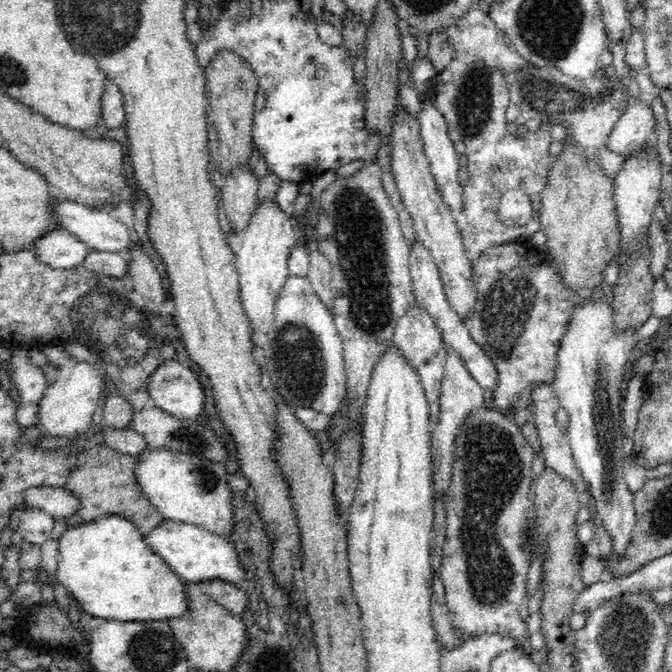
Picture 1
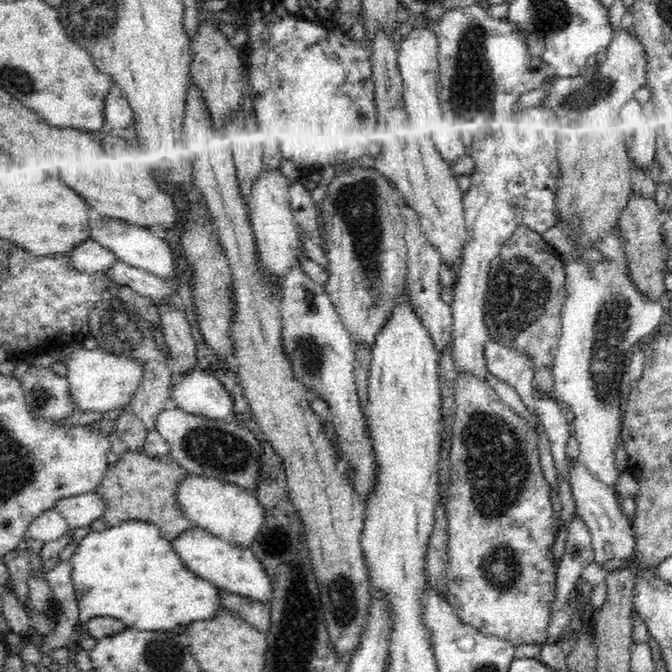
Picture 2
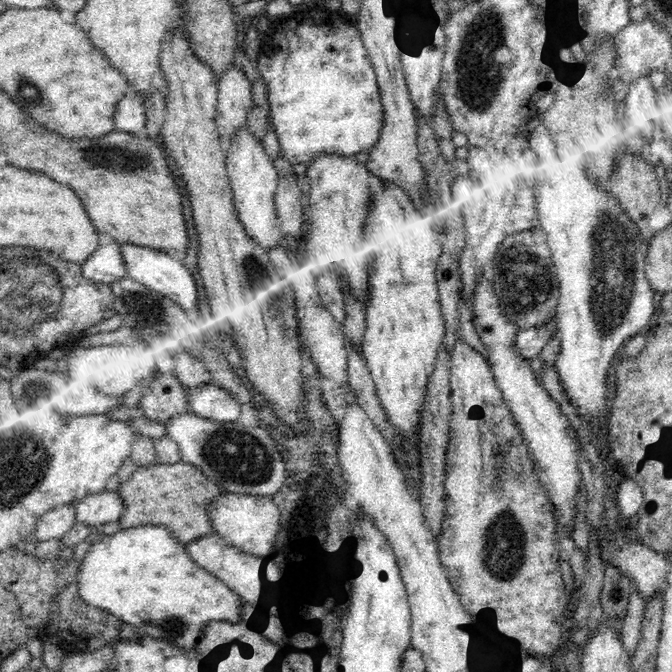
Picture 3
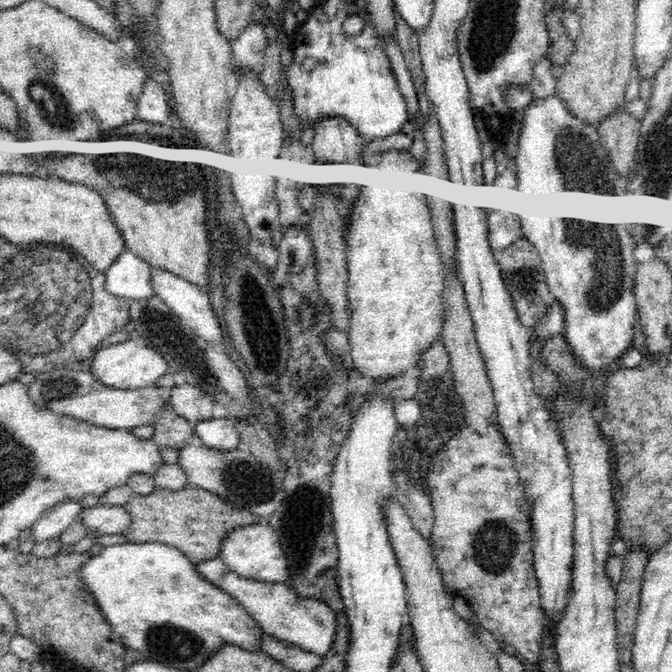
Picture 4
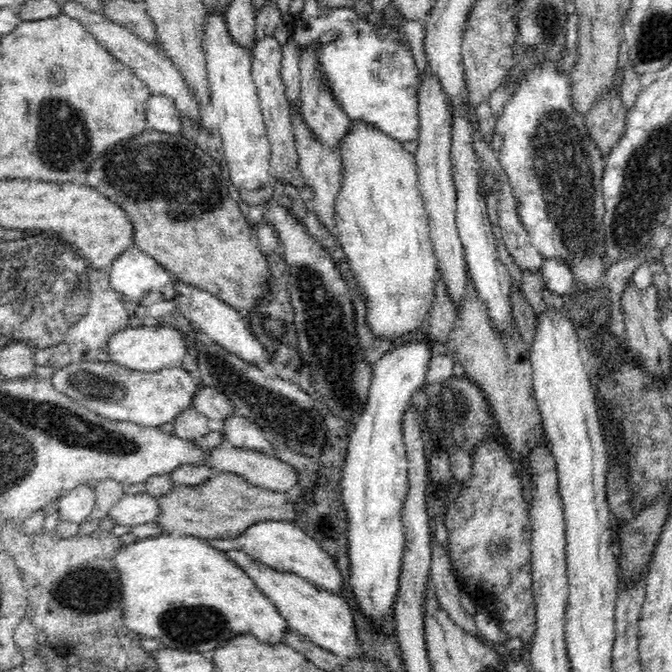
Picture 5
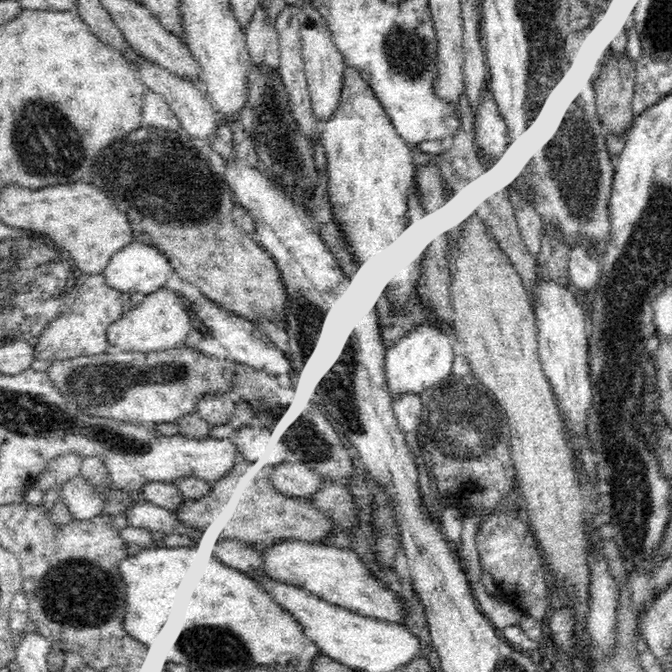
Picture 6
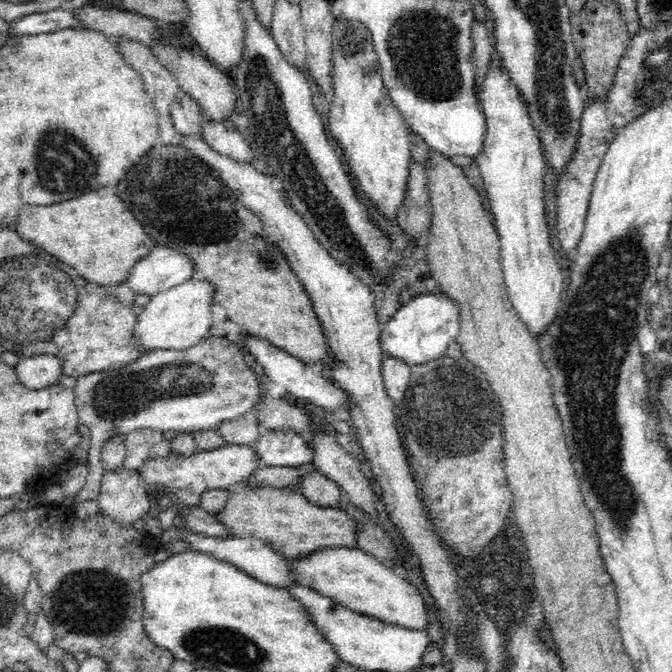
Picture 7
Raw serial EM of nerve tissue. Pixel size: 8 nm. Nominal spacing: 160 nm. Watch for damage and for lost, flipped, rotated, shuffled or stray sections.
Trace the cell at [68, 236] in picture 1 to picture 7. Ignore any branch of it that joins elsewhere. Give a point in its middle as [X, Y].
[163, 268]

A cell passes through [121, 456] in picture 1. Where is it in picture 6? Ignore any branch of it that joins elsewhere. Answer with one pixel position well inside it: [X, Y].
[249, 508]

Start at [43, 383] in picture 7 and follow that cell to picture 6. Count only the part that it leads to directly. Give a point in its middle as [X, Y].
[17, 356]

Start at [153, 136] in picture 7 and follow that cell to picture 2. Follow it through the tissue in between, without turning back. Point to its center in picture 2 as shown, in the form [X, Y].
[23, 46]

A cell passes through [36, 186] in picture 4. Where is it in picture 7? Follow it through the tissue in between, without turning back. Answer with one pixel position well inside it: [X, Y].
[98, 235]

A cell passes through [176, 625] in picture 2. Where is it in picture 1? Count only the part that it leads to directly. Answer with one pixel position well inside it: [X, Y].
[112, 573]

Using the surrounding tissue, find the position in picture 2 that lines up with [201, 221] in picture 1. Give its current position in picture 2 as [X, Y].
[207, 220]

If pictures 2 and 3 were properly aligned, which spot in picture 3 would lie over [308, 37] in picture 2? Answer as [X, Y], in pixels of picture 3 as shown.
[308, 39]

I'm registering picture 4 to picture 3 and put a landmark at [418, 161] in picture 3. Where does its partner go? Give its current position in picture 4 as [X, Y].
[425, 152]

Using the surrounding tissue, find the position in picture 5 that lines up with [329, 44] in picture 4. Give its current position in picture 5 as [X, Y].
[317, 49]

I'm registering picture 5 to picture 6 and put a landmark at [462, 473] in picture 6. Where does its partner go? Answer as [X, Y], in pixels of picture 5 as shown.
[452, 461]

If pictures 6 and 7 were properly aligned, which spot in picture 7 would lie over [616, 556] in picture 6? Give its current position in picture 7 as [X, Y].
[605, 548]

